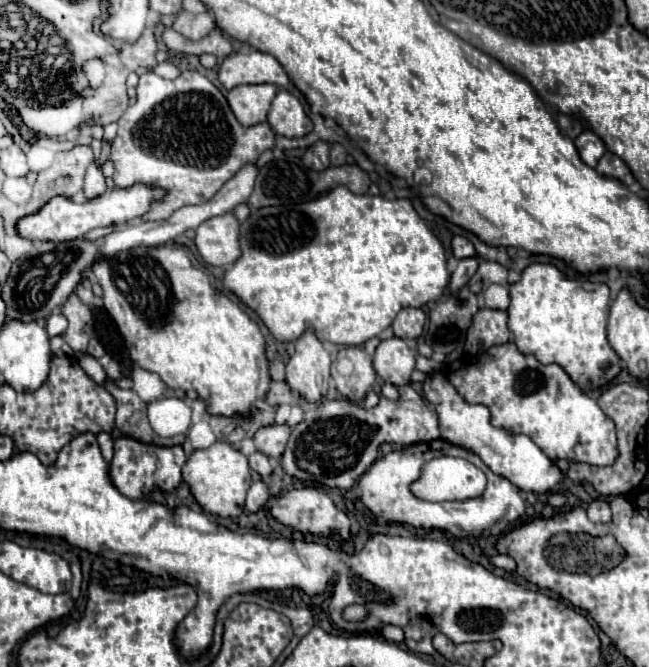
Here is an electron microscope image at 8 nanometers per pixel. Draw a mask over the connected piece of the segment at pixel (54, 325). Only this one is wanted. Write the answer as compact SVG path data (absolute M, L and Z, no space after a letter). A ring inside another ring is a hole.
M54 311L48 321L46 321L46 329L48 329L48 335L50 337L60 337L66 333L66 327L68 327L68 321L66 317L60 313L60 311Z

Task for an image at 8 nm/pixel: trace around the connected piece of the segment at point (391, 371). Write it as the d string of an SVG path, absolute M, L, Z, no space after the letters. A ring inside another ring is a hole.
M398 337L384 339L376 347L372 365L376 373L390 385L408 385L414 371L414 351Z

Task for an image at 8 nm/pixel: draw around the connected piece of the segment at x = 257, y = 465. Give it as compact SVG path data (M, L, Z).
M254 451L254 453L248 457L248 463L250 463L250 467L252 467L256 473L260 473L262 479L266 479L266 477L272 473L272 461L270 461L270 457L266 457L266 455L260 453L260 451Z

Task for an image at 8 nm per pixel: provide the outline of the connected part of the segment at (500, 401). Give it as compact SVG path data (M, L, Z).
M512 341L494 345L484 351L474 363L450 373L450 383L468 403L482 403L490 409L492 425L504 427L512 433L528 435L552 461L580 461L590 465L612 465L616 459L616 429L602 413L598 403L584 395L560 365L542 365L532 355L522 355Z

